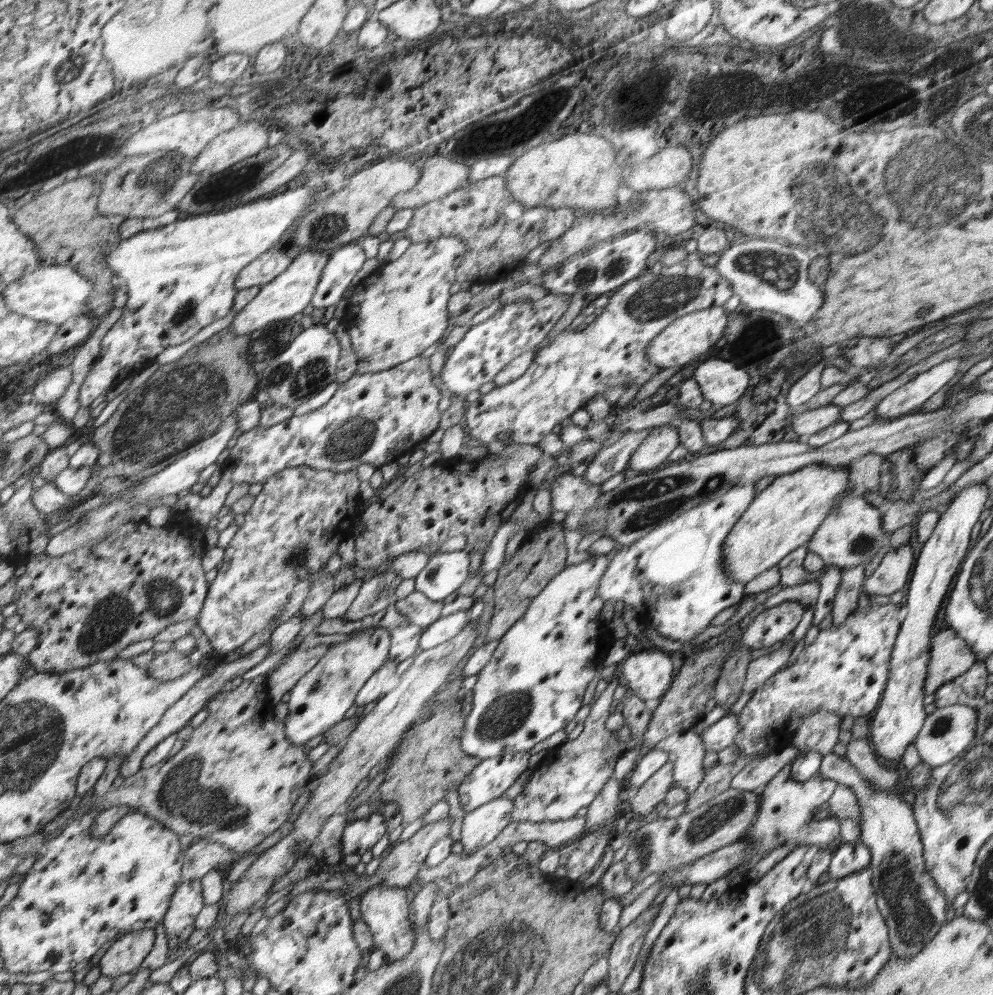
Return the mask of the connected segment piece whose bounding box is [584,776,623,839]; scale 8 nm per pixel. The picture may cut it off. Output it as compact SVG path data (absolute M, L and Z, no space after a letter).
M614 776L605 785L601 795L590 803L586 816L586 824L584 825L584 834L594 834L600 830L611 832L613 839L614 826L616 825L616 807L619 806L622 799L622 785Z

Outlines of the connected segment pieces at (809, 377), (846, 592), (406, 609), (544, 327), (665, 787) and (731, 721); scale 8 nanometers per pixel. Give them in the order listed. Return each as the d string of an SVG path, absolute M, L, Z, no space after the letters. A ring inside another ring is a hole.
M824 356L819 358L819 361L814 364L813 368L790 388L786 396L786 404L790 408L804 406L814 395L821 392L821 373L830 361L829 358L824 358Z
M854 566L843 569L842 580L836 590L832 611L833 626L836 627L857 609L858 597L861 596L862 582L864 582L864 566Z
M413 591L406 598L395 600L396 610L412 623L426 628L440 618L443 601L432 601L424 593Z
M547 292L546 296L536 302L506 303L488 320L470 327L460 342L453 346L450 357L443 364L440 380L444 390L449 396L466 399L474 390L480 390L482 384L495 380L510 362L548 338L550 330L556 326L575 297L585 298L581 294L571 296Z
M668 760L630 799L630 808L642 820L654 815L654 809L674 787L672 762Z
M735 710L724 716L721 720L718 720L716 724L708 726L702 732L700 738L705 751L718 753L733 745L738 731L739 721Z

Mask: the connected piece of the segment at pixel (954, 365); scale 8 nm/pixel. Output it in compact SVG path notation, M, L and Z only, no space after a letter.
M954 357L933 366L927 372L918 374L916 378L880 400L874 408L876 415L896 418L900 414L908 414L946 386L958 374L959 370L960 357Z

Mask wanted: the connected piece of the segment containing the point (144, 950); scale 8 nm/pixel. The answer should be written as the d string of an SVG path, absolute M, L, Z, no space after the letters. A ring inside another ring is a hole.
M156 929L132 932L118 939L103 956L100 966L104 977L135 973L150 956L156 944Z

